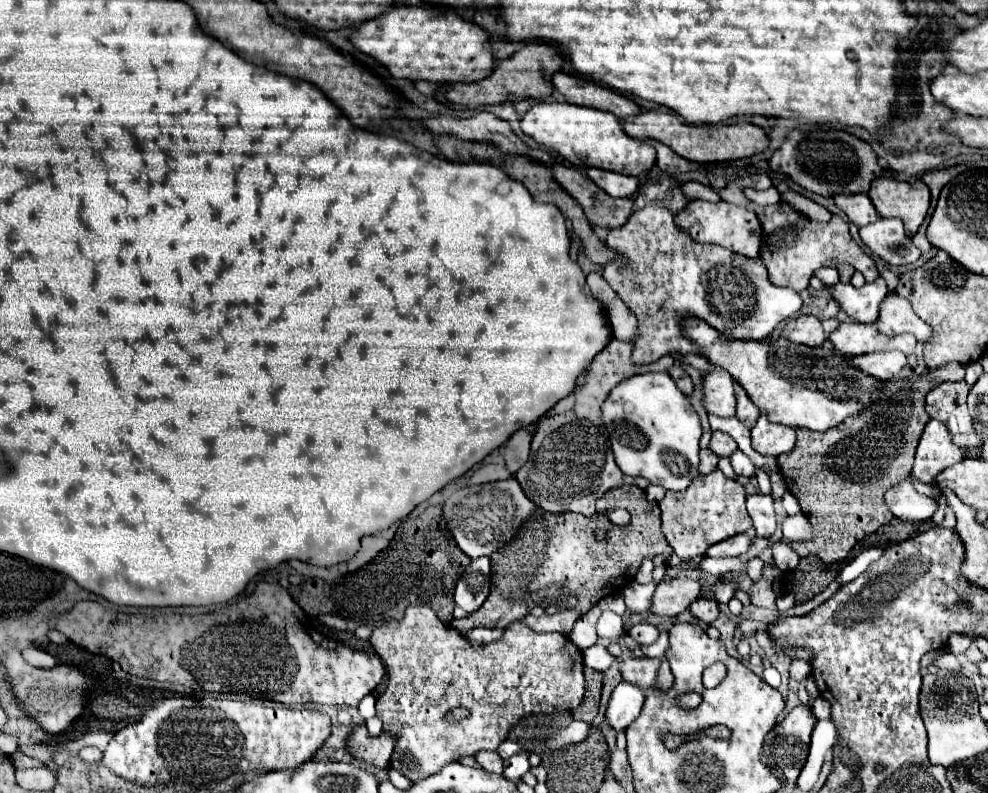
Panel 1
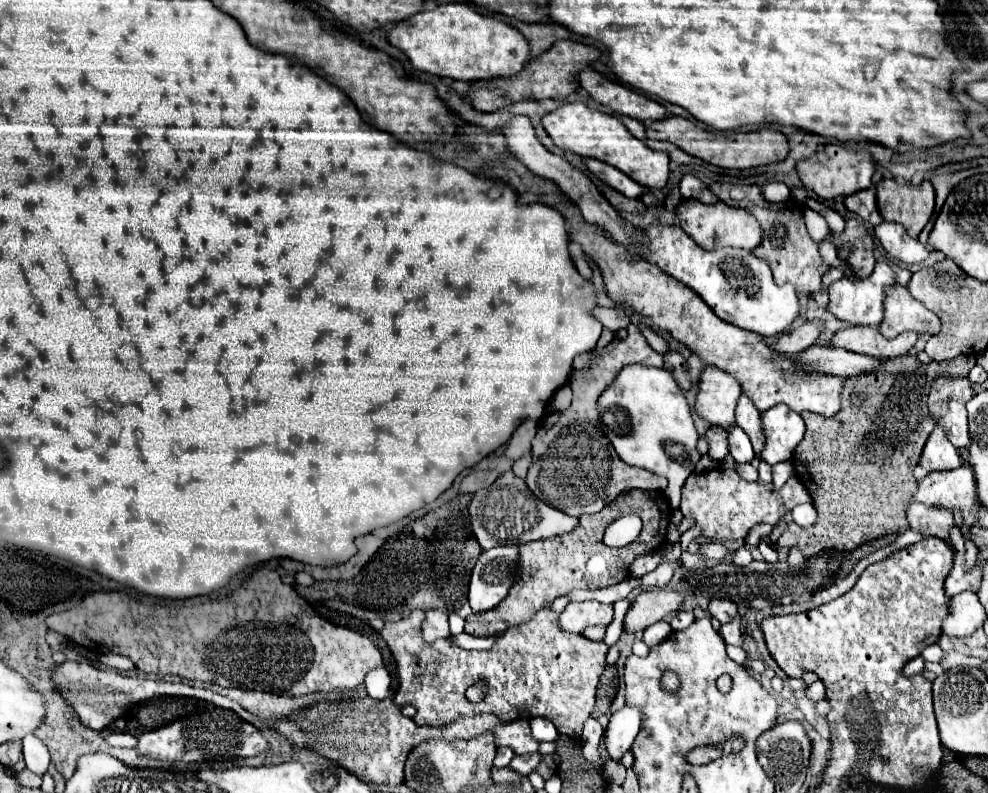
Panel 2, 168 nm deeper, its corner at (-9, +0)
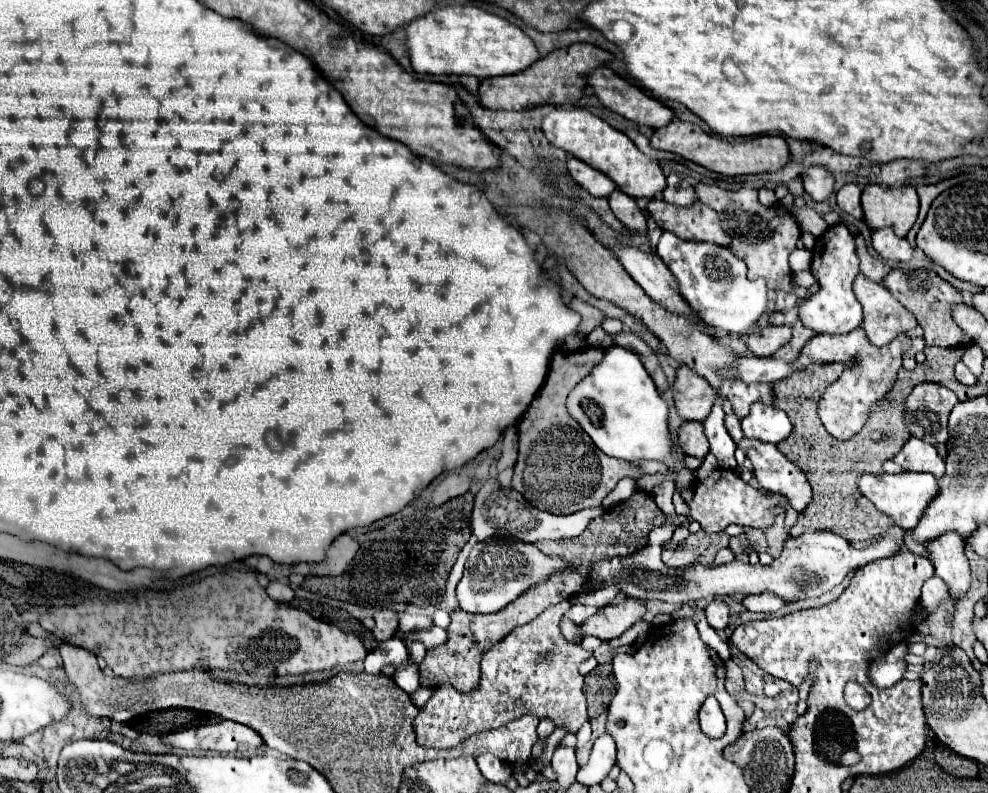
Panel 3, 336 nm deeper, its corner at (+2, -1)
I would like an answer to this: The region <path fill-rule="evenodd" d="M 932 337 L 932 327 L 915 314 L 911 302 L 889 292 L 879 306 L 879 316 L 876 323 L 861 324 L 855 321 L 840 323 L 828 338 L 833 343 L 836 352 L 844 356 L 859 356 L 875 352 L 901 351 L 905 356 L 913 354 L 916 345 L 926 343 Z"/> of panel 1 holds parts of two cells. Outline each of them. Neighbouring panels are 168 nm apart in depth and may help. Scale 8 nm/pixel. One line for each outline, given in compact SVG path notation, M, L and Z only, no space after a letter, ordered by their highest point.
M889 292L880 304L876 325L879 333L887 337L911 334L923 344L932 337L932 327L915 314L908 299L895 292Z
M855 321L840 323L831 333L829 341L836 352L844 356L859 356L875 352L901 351L905 356L913 354L918 341L911 334L887 337L877 330L876 323L861 324Z

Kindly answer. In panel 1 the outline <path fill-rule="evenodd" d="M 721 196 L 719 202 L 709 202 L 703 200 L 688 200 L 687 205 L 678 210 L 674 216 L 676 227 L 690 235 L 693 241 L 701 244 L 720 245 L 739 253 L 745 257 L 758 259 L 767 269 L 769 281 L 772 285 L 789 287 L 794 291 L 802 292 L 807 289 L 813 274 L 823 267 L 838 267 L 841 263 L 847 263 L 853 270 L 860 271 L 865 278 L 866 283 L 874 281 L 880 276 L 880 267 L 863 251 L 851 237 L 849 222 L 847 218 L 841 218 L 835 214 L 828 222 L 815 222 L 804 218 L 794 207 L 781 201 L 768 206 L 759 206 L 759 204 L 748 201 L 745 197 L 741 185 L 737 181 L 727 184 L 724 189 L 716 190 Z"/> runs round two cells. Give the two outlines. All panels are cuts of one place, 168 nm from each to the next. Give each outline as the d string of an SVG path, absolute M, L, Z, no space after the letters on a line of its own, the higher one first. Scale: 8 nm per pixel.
M737 181L727 184L724 189L716 190L721 199L727 203L746 207L755 212L762 227L761 249L758 261L764 265L772 285L789 287L794 291L802 292L807 289L813 274L823 267L838 267L841 263L847 263L853 270L860 271L866 283L874 281L880 276L880 267L863 251L851 237L847 218L841 218L835 214L828 222L815 222L804 218L794 207L781 201L768 206L748 201L741 185Z
M688 200L687 205L674 216L676 227L690 235L693 241L701 244L720 245L745 257L758 259L762 241L762 227L759 218L746 207L727 203L703 200Z

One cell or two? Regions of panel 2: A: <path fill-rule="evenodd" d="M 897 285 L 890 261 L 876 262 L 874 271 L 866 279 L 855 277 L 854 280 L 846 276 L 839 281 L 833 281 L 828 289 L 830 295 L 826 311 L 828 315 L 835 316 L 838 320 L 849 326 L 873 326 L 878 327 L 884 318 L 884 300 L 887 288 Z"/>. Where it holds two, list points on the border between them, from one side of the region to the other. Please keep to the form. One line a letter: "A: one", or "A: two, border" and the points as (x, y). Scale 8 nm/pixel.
A: one

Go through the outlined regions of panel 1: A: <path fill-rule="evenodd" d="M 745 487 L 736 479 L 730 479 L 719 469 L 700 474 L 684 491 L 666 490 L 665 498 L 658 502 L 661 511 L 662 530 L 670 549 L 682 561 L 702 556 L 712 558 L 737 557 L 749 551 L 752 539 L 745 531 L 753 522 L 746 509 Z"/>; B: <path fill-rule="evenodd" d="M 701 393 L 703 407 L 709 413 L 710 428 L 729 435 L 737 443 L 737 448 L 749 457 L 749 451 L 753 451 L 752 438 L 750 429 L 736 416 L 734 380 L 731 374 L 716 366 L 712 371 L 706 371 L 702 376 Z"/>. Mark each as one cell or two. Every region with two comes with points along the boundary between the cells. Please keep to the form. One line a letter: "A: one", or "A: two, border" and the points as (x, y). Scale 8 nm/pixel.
A: two, border (744, 533), (733, 534), (719, 542), (714, 542), (706, 549), (705, 555)
B: two, border (709, 416), (713, 414), (722, 418), (735, 416)

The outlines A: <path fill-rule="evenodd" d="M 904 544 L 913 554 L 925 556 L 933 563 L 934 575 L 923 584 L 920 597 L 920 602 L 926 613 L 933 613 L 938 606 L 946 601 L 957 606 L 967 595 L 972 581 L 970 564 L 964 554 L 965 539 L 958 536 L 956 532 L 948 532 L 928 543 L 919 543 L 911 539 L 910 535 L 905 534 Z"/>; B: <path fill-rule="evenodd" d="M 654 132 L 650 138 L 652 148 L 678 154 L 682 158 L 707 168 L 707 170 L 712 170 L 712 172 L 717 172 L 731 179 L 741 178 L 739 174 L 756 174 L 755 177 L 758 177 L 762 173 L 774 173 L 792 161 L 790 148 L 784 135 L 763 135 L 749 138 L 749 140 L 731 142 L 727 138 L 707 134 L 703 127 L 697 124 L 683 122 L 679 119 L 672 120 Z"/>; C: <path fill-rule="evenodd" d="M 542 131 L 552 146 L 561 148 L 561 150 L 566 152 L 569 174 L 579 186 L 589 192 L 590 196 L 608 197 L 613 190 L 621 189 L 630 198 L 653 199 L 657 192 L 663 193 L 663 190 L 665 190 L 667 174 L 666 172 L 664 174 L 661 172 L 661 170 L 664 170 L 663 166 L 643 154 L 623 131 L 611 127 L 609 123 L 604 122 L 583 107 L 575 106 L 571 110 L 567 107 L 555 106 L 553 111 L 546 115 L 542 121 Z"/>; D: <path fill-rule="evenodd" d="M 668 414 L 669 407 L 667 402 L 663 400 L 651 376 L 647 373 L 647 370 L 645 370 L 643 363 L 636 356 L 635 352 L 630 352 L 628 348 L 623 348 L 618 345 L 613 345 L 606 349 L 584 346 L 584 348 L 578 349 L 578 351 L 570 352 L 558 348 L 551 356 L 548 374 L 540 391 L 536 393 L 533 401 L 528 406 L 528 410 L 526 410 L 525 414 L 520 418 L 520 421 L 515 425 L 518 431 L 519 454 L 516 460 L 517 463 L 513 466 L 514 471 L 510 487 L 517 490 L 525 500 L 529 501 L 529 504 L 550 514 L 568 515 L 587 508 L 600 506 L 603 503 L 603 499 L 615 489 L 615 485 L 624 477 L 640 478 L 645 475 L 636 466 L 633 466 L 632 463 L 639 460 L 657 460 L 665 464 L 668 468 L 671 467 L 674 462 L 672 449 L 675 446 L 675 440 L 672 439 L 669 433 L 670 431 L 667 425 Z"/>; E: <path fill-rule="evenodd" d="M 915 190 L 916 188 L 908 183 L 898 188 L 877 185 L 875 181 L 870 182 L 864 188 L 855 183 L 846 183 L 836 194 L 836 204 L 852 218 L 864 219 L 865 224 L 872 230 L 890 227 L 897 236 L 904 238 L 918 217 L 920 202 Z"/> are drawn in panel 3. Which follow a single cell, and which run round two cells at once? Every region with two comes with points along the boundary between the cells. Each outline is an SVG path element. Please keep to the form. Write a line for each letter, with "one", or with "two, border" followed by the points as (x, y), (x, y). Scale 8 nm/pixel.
A: two, border (934, 574), (947, 587), (949, 600)
B: one
C: two, border (567, 156), (572, 155), (598, 169), (614, 183), (616, 188)
D: two, border (604, 349), (600, 361), (568, 394), (565, 407), (600, 449), (610, 456), (631, 463)
E: two, border (863, 188), (860, 196), (863, 218)

